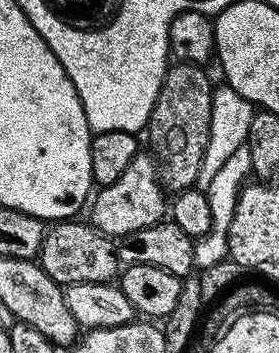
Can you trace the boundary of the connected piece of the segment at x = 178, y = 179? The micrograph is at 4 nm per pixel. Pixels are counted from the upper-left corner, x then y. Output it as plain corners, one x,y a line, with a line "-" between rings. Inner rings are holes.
175,62
167,66
156,105
150,114
148,132
153,154
160,168
162,186
167,192
187,191
195,186
209,141
209,121
215,88
210,85
205,66
-
175,66
175,67
174,67
-
154,146
154,147
153,147

